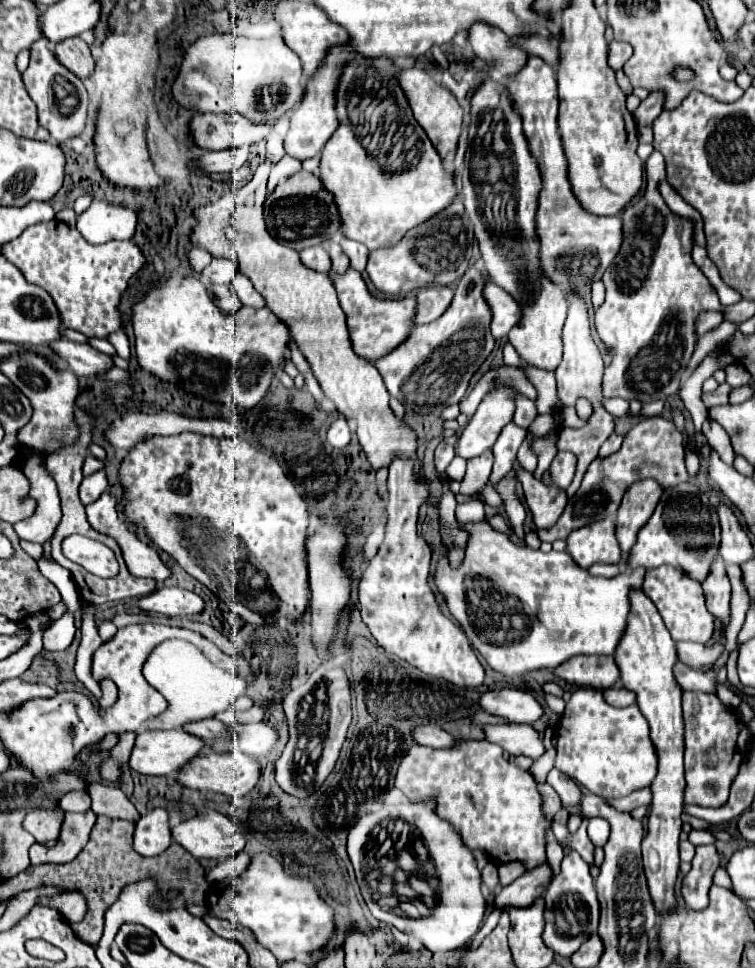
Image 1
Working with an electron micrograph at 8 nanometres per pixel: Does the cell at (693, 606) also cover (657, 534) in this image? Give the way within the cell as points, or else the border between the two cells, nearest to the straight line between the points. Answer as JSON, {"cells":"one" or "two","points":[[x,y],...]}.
{"cells":"two","points":[[647,571],[663,565],[670,565],[680,569],[684,574],[687,574],[691,579],[697,580],[701,585]]}

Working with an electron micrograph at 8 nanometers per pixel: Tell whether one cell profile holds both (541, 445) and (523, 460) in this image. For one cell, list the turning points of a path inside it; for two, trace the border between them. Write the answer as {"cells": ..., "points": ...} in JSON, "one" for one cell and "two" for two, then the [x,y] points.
{"cells":"two","points":[[530,437],[530,448],[532,449],[532,452],[537,456],[537,468],[536,471],[533,473]]}

